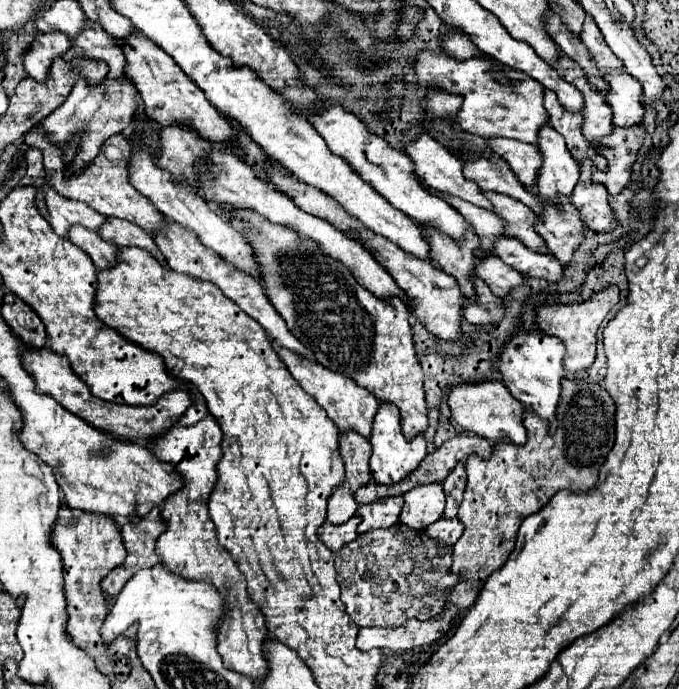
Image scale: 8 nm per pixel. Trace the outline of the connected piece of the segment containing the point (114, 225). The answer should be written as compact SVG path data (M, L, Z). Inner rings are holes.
M107 217L107 221L103 223L103 227L99 229L99 235L105 241L113 241L117 247L141 247L145 251L149 251L159 263L163 263L163 267L167 267L165 257L159 253L153 237L149 233L145 233L139 225L135 223L127 223L123 219L115 219L115 217Z

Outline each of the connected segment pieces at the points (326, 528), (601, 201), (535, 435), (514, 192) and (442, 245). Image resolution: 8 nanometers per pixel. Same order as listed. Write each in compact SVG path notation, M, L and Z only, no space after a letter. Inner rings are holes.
M351 517L351 521L343 523L343 525L331 525L329 521L325 521L325 525L319 527L319 539L331 549L337 551L343 545L347 545L349 541L353 541L357 537L357 525L359 525L359 517Z
M587 159L579 163L581 177L569 199L577 207L577 211L583 217L583 223L589 229L595 229L597 233L605 233L605 231L613 229L617 225L617 221L609 207L609 201L607 201L609 193L607 193L605 185L595 183L591 179L593 169L595 169L595 165Z
M565 377L561 387L563 391L557 407L555 435L547 431L547 421L543 421L537 413L525 409L525 445L497 441L489 459L481 459L477 455L467 457L467 489L457 513L457 519L465 525L465 531L453 545L451 567L451 571L459 575L459 583L455 585L455 589L451 589L443 613L431 621L409 619L405 625L393 629L359 629L355 643L357 649L409 651L427 643L435 643L451 629L453 621L475 603L489 573L503 567L515 547L517 531L525 517L537 513L561 489L589 491L595 485L605 455L613 447L611 437L615 441L615 403L599 383L589 383L581 377Z
M497 153L489 155L489 157L481 157L477 161L463 161L463 175L469 181L475 181L481 191L495 191L495 193L515 197L515 199L523 201L535 213L539 213L539 209L543 209L539 205L539 199L533 193L529 193L519 183L519 179L513 177L509 165Z
M421 225L421 229L423 237L429 243L429 259L439 265L439 269L443 269L447 275L455 277L465 297L475 297L475 289L469 279L477 261L473 255L473 249L479 245L475 233L467 231L463 235L463 241L455 241L453 237L447 237L447 233L431 229L431 225Z

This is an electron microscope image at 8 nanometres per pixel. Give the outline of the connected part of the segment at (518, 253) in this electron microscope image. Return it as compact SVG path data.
M515 237L497 239L493 251L503 263L507 263L509 267L527 277L541 277L547 279L549 283L555 283L563 275L561 263L549 251L547 253L533 251Z

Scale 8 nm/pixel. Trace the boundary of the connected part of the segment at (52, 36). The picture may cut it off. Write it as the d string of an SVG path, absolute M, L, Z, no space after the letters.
M55 31L55 33L37 33L31 45L25 51L23 67L27 75L35 81L43 81L47 77L47 69L51 67L51 61L59 55L63 55L71 47L71 41Z

